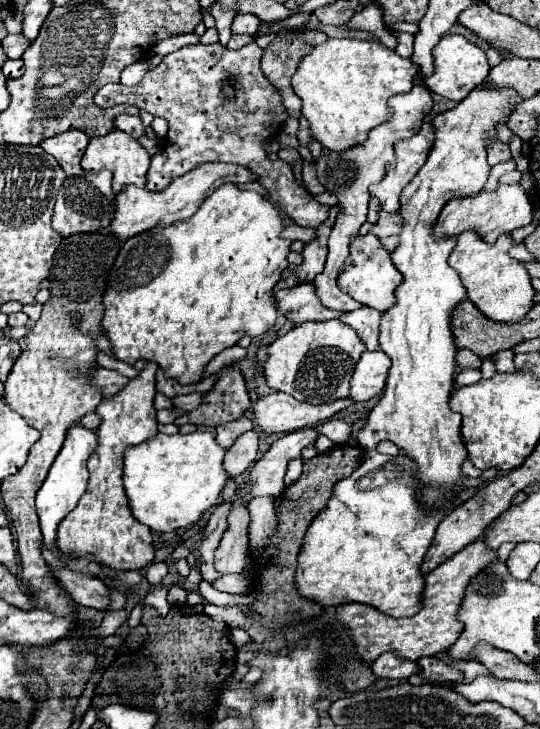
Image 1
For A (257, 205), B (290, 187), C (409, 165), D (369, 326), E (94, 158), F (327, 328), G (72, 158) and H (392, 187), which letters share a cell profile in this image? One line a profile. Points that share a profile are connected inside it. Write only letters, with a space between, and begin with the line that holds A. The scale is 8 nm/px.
A
B
C H
D
E
F
G

